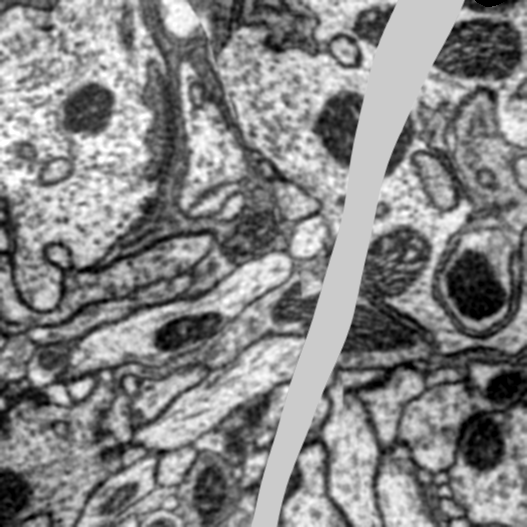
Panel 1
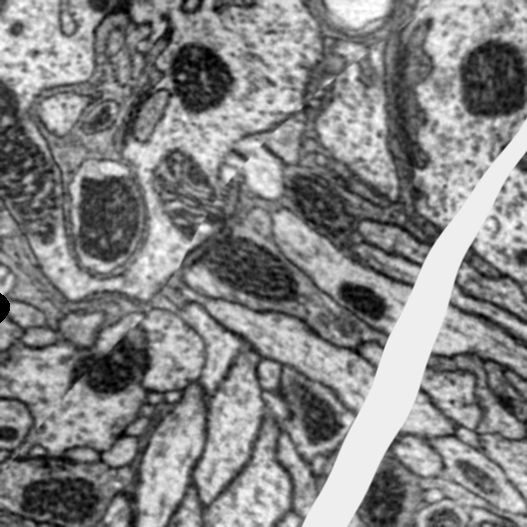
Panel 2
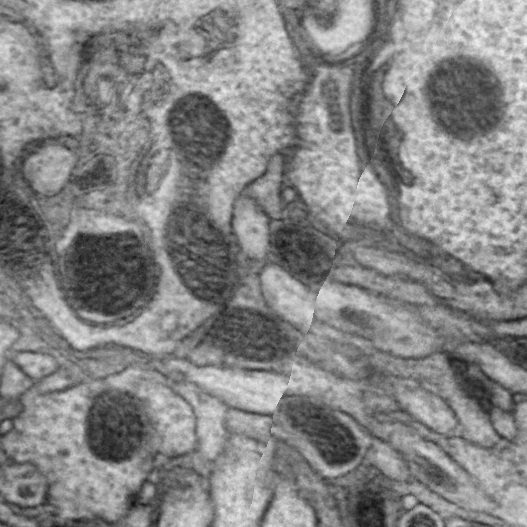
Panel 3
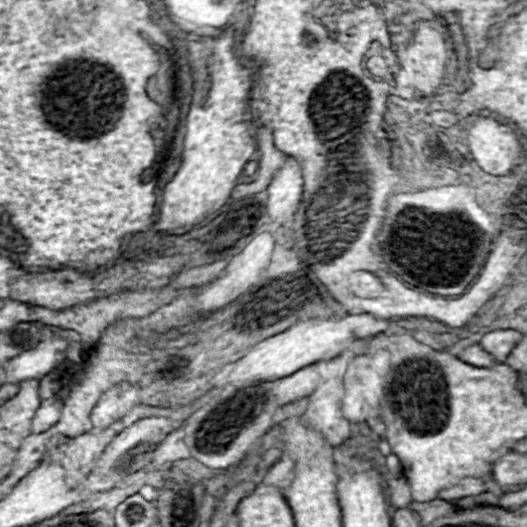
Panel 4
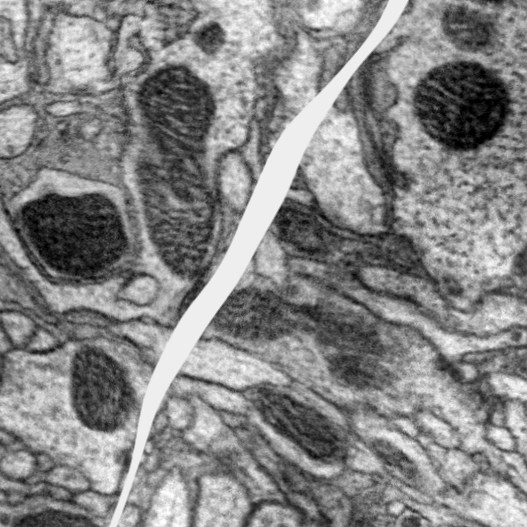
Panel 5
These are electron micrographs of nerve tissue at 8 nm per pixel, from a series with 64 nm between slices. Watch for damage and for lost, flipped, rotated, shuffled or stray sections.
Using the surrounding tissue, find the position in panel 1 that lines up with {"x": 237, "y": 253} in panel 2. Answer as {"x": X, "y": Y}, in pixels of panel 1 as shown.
{"x": 362, "y": 319}

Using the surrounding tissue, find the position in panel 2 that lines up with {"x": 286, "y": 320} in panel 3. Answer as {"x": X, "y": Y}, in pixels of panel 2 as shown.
{"x": 299, "y": 266}

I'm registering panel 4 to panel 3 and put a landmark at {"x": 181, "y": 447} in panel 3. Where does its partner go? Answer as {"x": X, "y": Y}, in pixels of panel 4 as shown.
{"x": 359, "y": 413}

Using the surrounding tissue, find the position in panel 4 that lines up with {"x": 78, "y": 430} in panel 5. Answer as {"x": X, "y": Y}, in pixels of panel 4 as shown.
{"x": 448, "y": 439}

